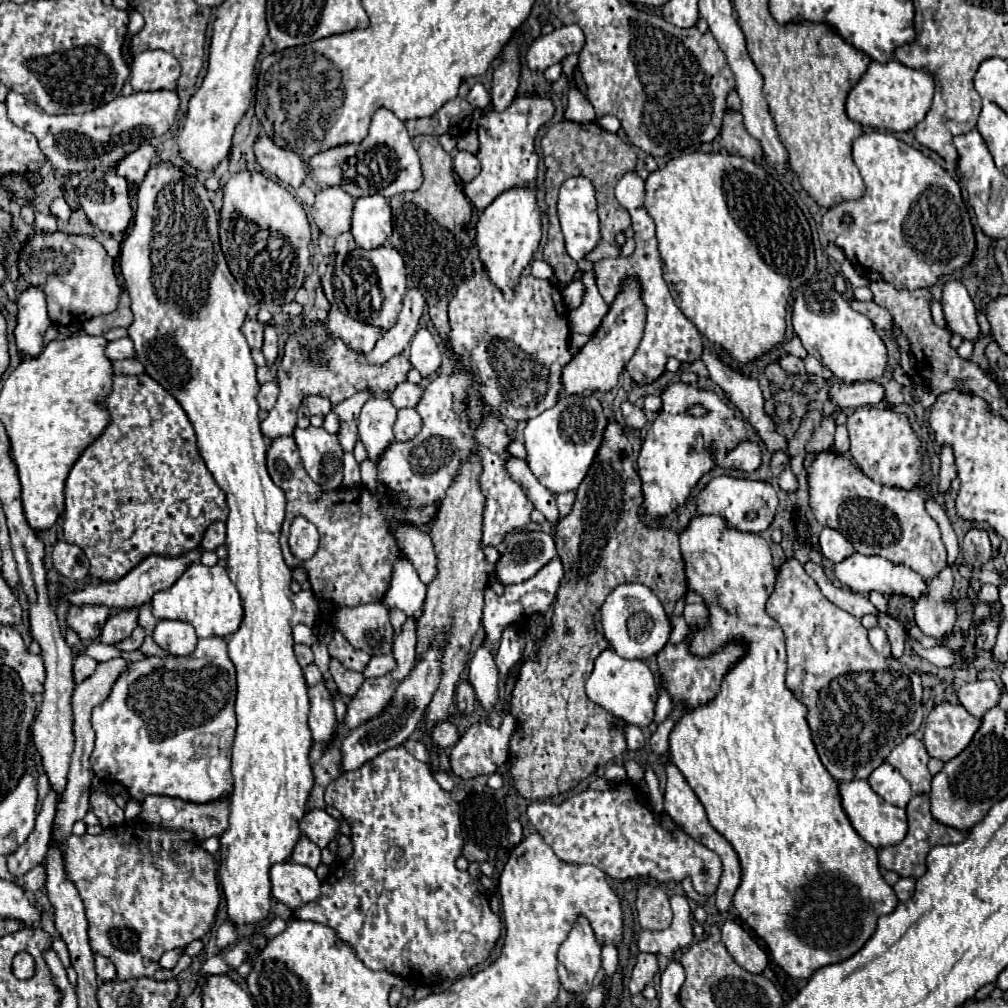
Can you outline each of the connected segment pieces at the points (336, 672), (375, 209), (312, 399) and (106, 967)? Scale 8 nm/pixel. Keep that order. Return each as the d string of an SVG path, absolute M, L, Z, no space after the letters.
M330 660L330 672L338 684L338 690L348 696L348 698L354 698L356 696L356 690L360 690L362 682L366 680L364 674L360 672L350 672L348 668L344 668L338 660Z
M372 194L354 202L352 214L352 236L364 250L382 246L392 234L392 214L384 196Z
M308 396L306 406L308 406L308 412L316 416L326 416L332 410L332 404L328 402L328 398L322 398L322 396Z
M96 954L96 974L102 982L112 982L116 980L116 966L106 956Z

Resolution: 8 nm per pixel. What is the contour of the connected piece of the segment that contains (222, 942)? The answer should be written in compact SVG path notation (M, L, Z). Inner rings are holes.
M224 922L220 928L218 928L218 934L216 934L216 944L218 948L226 948L228 944L232 944L236 940L236 928L230 924L230 922Z

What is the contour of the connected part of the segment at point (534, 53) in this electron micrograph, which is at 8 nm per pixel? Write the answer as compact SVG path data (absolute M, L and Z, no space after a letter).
M568 24L528 44L526 64L530 70L544 72L548 66L562 62L568 54L578 54L582 46L584 46L584 32L576 24Z

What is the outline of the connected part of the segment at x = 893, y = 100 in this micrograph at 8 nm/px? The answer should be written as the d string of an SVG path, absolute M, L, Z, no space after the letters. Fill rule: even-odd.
M896 60L880 64L870 62L864 76L850 90L846 100L848 118L860 122L862 126L890 130L890 132L908 132L912 130L930 110L934 96L934 78L924 70L912 70Z

